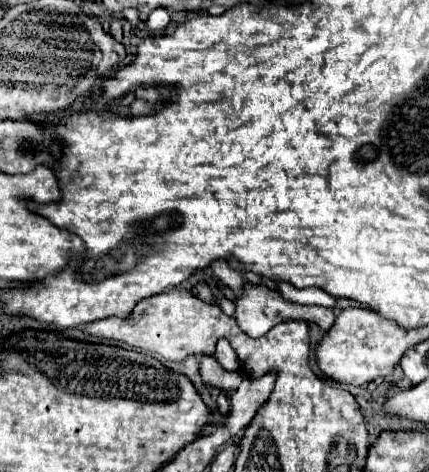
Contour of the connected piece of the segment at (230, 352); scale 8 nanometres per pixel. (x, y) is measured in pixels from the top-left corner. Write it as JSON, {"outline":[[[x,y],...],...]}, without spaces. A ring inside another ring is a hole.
{"outline":[[[220,339],[218,341],[218,345],[216,345],[216,349],[218,349],[218,363],[226,369],[226,371],[238,371],[238,361],[236,361],[236,357],[234,357],[234,349],[230,347],[230,343],[226,341],[226,339]]]}

